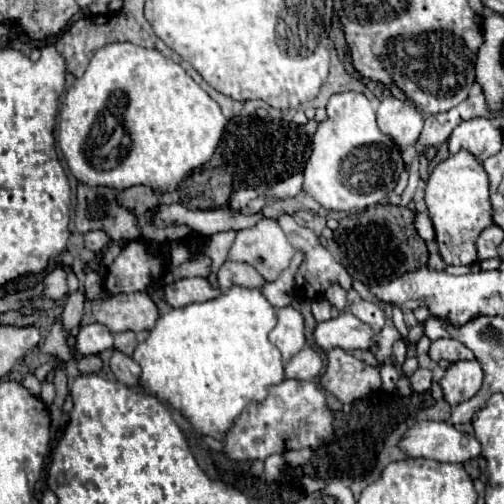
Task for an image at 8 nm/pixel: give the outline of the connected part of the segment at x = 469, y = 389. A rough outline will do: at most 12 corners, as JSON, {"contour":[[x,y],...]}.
{"contour":[[477,359],[453,363],[441,379],[449,405],[471,399],[483,383]]}

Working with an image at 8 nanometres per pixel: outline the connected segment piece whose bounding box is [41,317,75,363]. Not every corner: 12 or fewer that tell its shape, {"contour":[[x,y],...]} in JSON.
{"contour":[[61,317],[55,319],[51,333],[41,349],[53,353],[61,363],[75,361],[67,343],[68,333]]}

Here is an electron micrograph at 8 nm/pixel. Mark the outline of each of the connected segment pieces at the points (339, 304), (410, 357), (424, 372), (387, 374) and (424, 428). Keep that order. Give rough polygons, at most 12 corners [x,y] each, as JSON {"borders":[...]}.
{"borders":[[[333,283],[325,299],[339,311],[347,305],[347,291]],[[407,343],[403,371],[413,373],[419,367],[415,343]],[[417,369],[409,377],[413,391],[423,393],[431,389],[433,373]],[[387,361],[381,369],[383,389],[395,391],[399,373],[391,361]],[[435,421],[409,429],[409,457],[463,463],[481,455],[475,435]]]}

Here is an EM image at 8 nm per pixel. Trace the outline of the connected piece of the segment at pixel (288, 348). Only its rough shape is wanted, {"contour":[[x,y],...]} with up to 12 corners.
{"contour":[[277,309],[269,341],[287,363],[305,347],[305,319]]}

